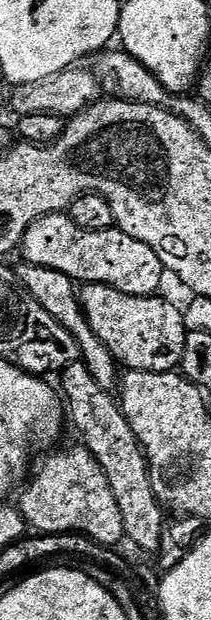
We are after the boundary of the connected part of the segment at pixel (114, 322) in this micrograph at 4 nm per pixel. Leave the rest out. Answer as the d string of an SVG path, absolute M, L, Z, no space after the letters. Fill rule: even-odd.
M98 282L82 285L79 290L81 307L91 324L91 332L103 340L111 356L126 371L176 371L181 364L186 328L182 307L162 296L131 296Z

